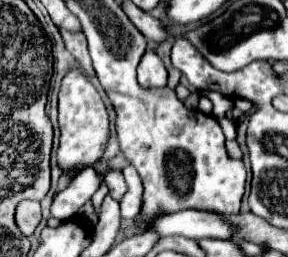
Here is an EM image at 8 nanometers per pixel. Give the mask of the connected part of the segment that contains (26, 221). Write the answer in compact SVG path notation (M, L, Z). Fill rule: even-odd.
M22 200L18 206L16 206L16 226L18 230L24 234L24 236L32 236L42 214L40 214L40 202L36 200Z

